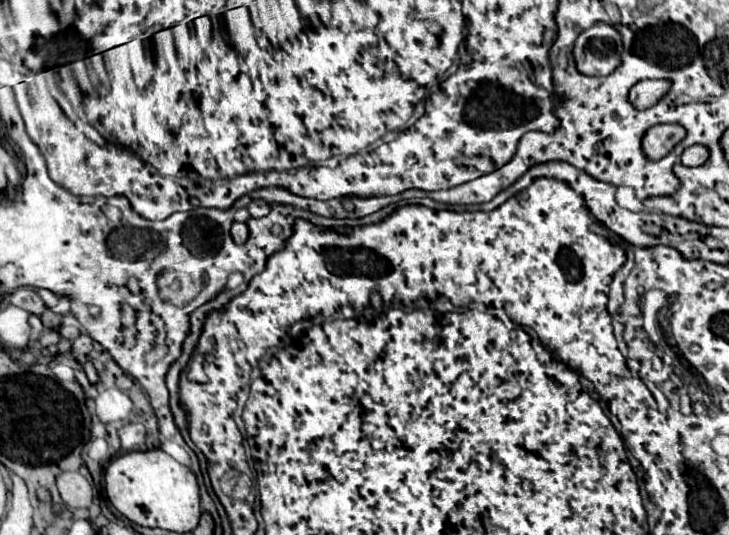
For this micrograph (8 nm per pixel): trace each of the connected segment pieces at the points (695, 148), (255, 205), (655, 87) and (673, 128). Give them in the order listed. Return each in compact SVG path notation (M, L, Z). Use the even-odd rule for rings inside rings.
M692 145L692 147L688 147L682 153L682 163L688 165L688 167L696 167L696 165L702 165L708 159L708 155L710 155L708 147L704 147L704 145Z
M258 199L258 201L252 201L252 203L248 205L248 211L250 211L252 217L264 217L264 215L270 213L270 205L268 205L266 201Z
M644 79L632 87L630 101L638 109L652 107L654 103L660 101L660 97L664 97L668 93L670 87L672 87L672 83L668 79Z
M668 123L668 125L654 125L650 131L646 131L642 139L642 149L648 159L658 161L666 157L682 139L686 137L686 129L678 123Z

